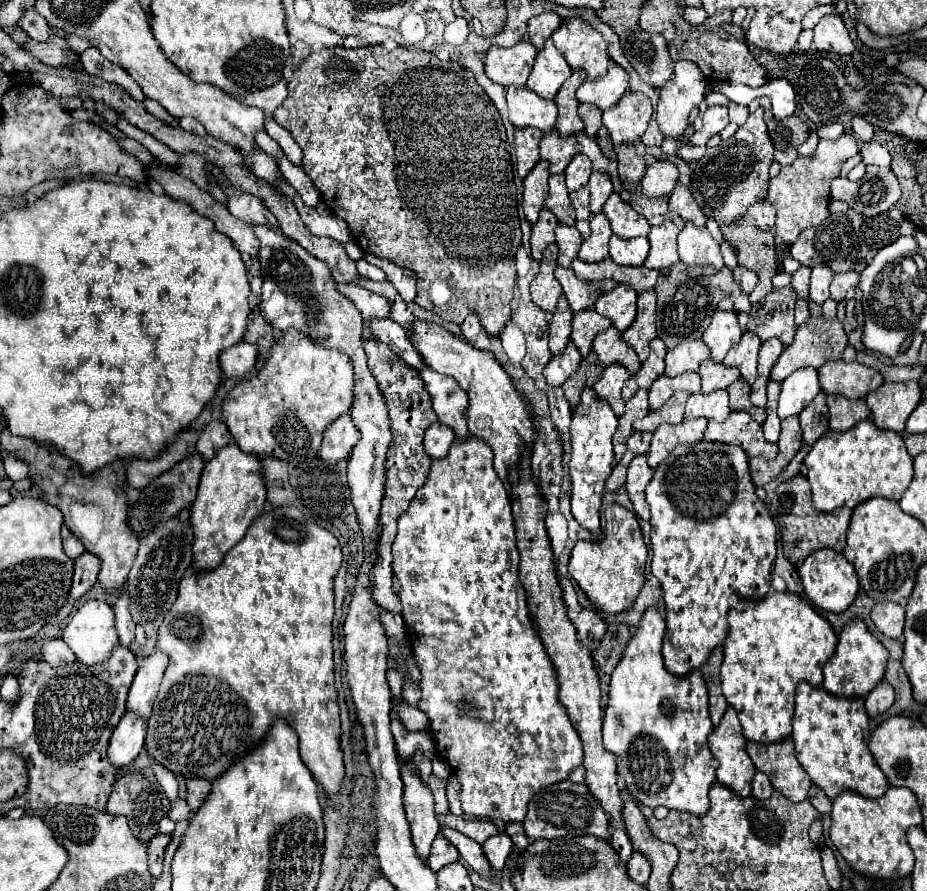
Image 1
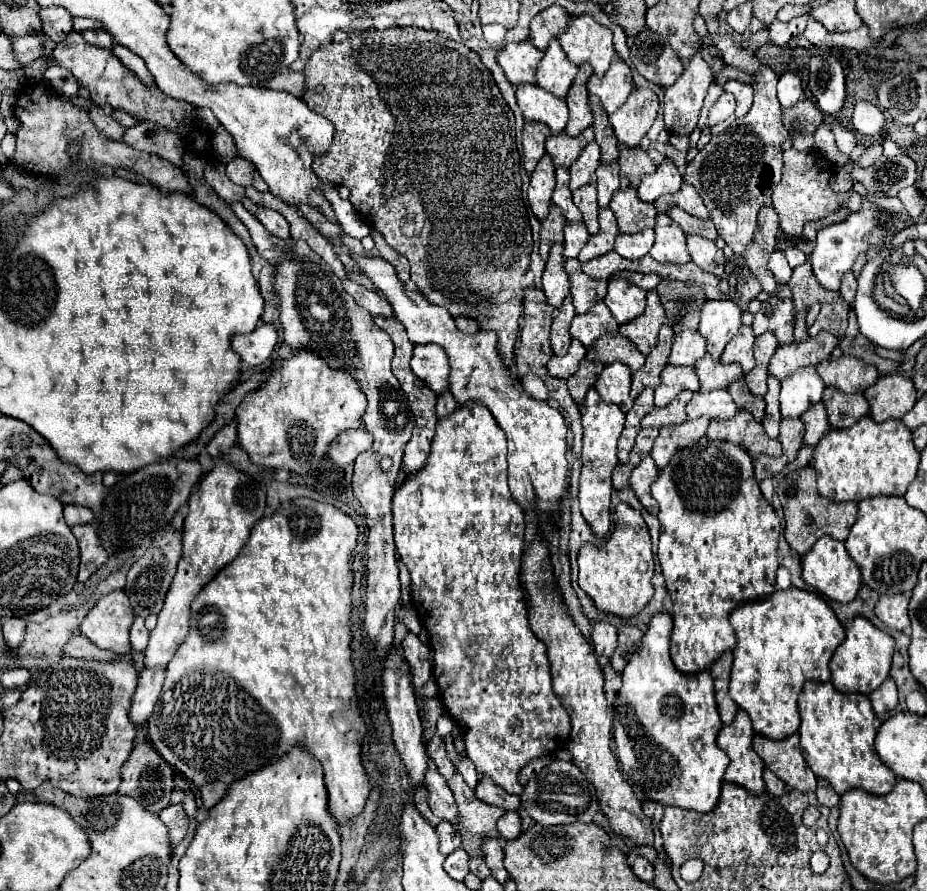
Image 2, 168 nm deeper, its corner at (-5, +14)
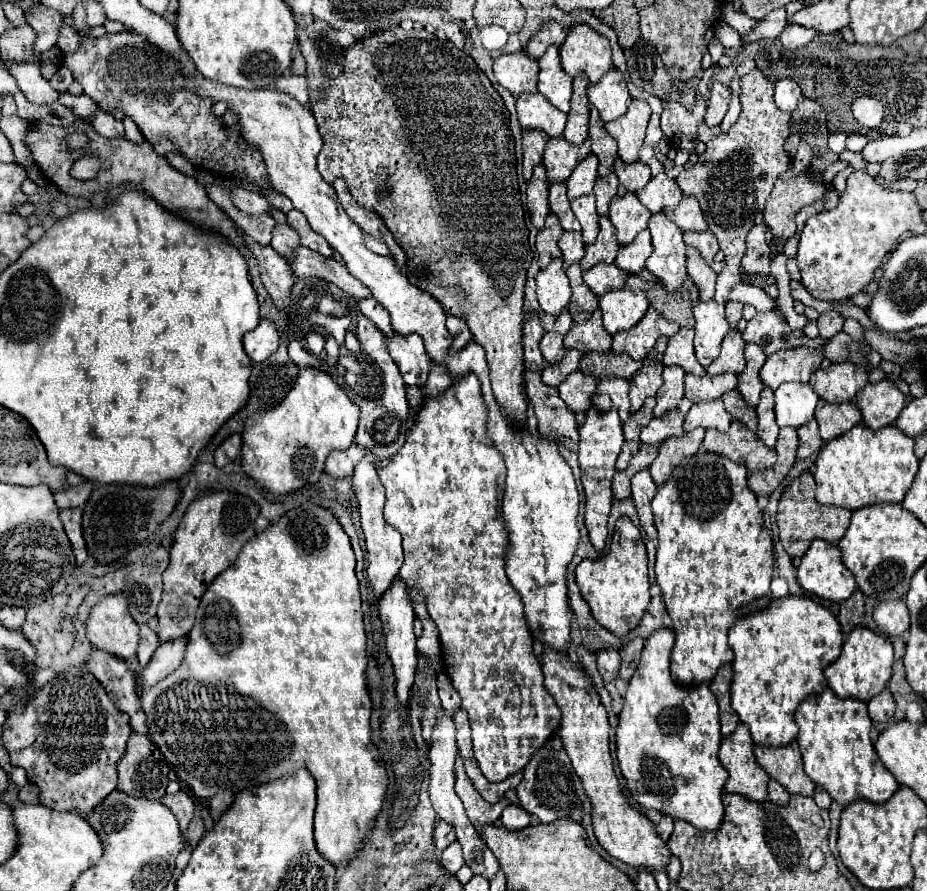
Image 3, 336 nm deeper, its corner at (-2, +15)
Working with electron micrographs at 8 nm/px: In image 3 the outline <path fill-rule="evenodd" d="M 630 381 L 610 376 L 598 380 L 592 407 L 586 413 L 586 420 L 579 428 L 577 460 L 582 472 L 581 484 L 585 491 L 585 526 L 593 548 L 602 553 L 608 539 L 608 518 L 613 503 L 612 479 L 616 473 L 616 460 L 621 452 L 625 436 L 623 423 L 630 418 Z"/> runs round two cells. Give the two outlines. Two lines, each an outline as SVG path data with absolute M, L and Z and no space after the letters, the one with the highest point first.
M610 376L598 380L591 404L596 412L617 411L622 423L630 418L630 381Z
M591 407L586 413L586 420L579 428L579 447L577 460L582 472L581 484L585 491L585 526L589 532L589 538L593 548L602 553L608 539L608 518L613 503L612 479L616 473L616 460L621 452L625 436L623 423L617 411L596 412Z

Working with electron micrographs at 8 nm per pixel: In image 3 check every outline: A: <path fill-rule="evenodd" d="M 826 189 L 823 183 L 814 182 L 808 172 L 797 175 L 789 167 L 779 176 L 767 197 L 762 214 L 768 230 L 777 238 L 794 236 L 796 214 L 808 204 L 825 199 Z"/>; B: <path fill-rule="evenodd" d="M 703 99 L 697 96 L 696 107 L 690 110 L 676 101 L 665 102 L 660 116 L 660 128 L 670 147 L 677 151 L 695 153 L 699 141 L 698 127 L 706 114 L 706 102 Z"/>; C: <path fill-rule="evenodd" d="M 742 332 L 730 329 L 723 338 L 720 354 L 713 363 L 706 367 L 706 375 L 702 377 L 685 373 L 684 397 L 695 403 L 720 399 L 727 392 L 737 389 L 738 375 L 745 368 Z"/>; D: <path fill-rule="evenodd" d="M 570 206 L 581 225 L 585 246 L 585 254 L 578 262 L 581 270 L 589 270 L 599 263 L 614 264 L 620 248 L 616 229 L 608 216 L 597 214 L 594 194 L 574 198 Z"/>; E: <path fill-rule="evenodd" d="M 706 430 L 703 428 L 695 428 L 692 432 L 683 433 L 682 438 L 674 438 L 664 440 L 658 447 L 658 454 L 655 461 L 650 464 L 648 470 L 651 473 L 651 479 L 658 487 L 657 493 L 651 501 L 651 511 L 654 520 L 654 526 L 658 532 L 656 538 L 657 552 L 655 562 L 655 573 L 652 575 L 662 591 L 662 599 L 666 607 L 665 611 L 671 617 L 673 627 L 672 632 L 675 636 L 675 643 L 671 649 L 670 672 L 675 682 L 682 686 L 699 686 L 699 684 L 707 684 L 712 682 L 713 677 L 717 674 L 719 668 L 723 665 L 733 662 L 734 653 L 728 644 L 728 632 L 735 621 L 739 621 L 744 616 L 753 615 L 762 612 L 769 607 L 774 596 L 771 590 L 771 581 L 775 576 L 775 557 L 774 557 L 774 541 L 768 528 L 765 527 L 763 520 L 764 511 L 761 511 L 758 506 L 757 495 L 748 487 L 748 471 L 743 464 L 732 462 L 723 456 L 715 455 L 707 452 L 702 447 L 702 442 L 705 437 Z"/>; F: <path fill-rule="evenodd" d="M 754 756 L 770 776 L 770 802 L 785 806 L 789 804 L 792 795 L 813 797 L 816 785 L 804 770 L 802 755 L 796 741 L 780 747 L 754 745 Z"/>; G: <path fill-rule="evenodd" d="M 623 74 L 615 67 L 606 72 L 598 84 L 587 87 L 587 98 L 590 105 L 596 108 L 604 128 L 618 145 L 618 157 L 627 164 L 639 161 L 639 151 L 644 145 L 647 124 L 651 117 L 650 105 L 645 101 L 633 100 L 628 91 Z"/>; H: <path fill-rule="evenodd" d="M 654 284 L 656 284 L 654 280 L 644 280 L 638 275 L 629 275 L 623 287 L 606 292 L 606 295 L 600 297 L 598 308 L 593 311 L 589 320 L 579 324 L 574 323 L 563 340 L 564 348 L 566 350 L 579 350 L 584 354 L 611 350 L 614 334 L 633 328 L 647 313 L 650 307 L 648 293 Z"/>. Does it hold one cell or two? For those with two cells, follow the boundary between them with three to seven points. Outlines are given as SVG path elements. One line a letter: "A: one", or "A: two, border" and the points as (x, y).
A: one
B: one
C: two, border (706, 375), (716, 375), (726, 371), (733, 371), (737, 375)
D: two, border (600, 217), (598, 219), (599, 229), (596, 237), (585, 246)
E: two, border (701, 446), (693, 455), (686, 457), (677, 465), (670, 476), (661, 485), (657, 486)
F: two, border (770, 779), (775, 779), (791, 795)
G: two, border (632, 99), (622, 115), (604, 123)
H: two, border (598, 308), (601, 313), (602, 326), (612, 336)

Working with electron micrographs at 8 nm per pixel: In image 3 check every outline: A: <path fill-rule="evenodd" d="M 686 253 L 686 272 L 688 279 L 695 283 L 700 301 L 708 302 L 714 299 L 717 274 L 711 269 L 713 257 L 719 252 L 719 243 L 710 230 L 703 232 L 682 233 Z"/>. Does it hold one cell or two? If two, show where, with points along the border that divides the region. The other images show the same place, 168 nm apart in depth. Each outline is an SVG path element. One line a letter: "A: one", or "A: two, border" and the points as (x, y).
A: two, border (687, 247), (689, 245), (692, 246), (710, 265)

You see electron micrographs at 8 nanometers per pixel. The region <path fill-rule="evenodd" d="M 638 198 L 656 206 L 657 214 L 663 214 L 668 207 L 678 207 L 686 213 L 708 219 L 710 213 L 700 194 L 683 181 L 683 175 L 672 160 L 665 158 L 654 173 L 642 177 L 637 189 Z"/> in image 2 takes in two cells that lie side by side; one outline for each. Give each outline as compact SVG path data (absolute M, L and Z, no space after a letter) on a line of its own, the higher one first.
M665 158L654 173L642 177L637 195L640 200L654 204L661 195L679 191L684 182L678 167L672 160Z
M685 182L676 193L661 195L654 206L656 206L657 214L663 214L668 207L678 207L699 219L706 220L710 216L700 194L696 192L694 187Z

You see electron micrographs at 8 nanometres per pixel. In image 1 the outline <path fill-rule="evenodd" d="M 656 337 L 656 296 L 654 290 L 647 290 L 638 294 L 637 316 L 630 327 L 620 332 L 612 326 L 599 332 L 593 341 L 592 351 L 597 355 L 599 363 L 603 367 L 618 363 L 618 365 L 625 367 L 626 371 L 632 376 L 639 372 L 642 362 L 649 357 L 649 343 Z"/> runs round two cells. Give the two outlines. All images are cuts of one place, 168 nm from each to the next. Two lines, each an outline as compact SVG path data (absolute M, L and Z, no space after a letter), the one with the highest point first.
M654 290L638 294L635 321L621 332L621 337L637 354L639 361L645 361L650 354L649 343L657 337L656 296Z
M613 326L595 336L592 351L597 355L603 367L618 363L625 367L631 376L636 375L642 365L642 361L639 361L633 348L623 341L621 332Z

